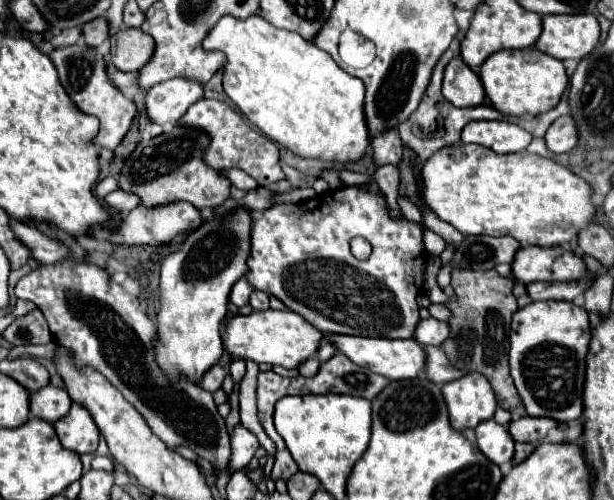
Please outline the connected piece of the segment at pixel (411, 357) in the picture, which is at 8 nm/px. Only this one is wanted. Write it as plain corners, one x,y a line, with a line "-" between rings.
323,334
339,352
343,352
351,362
387,376
389,380
409,380
421,376
425,364
423,346
415,340
389,340
389,338
363,338
363,336
327,336

